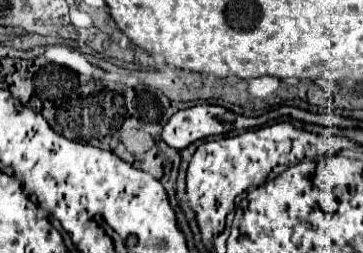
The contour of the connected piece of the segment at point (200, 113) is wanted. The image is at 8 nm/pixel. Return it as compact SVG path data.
M198 104L172 114L162 130L162 140L174 148L184 150L196 140L230 134L236 130L236 114L214 104Z

